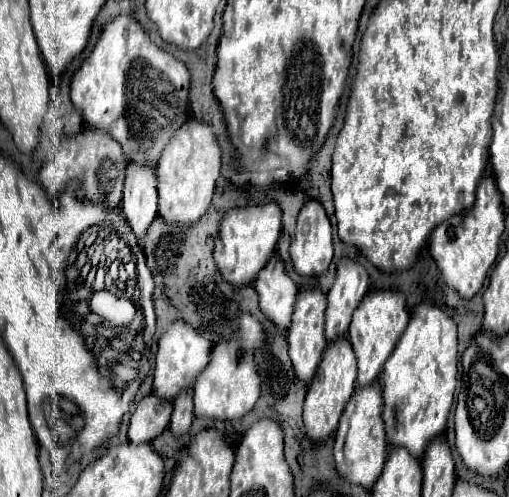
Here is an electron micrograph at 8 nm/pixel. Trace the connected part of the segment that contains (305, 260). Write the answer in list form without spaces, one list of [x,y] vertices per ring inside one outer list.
[[[307,201],[303,205],[289,257],[295,273],[301,277],[319,277],[327,273],[333,259],[331,223],[319,201]]]

